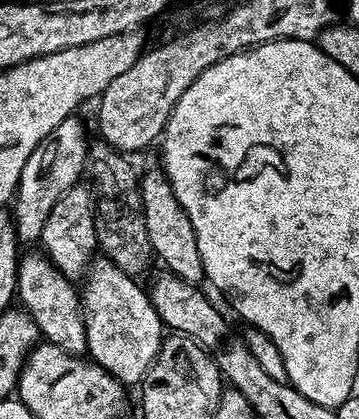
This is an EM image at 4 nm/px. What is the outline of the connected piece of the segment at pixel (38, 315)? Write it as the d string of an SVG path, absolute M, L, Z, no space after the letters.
M43 251L28 253L19 258L16 267L16 297L25 313L30 314L41 336L51 345L62 347L64 353L83 356L88 349L86 323L81 294L72 287L73 282L54 267Z

